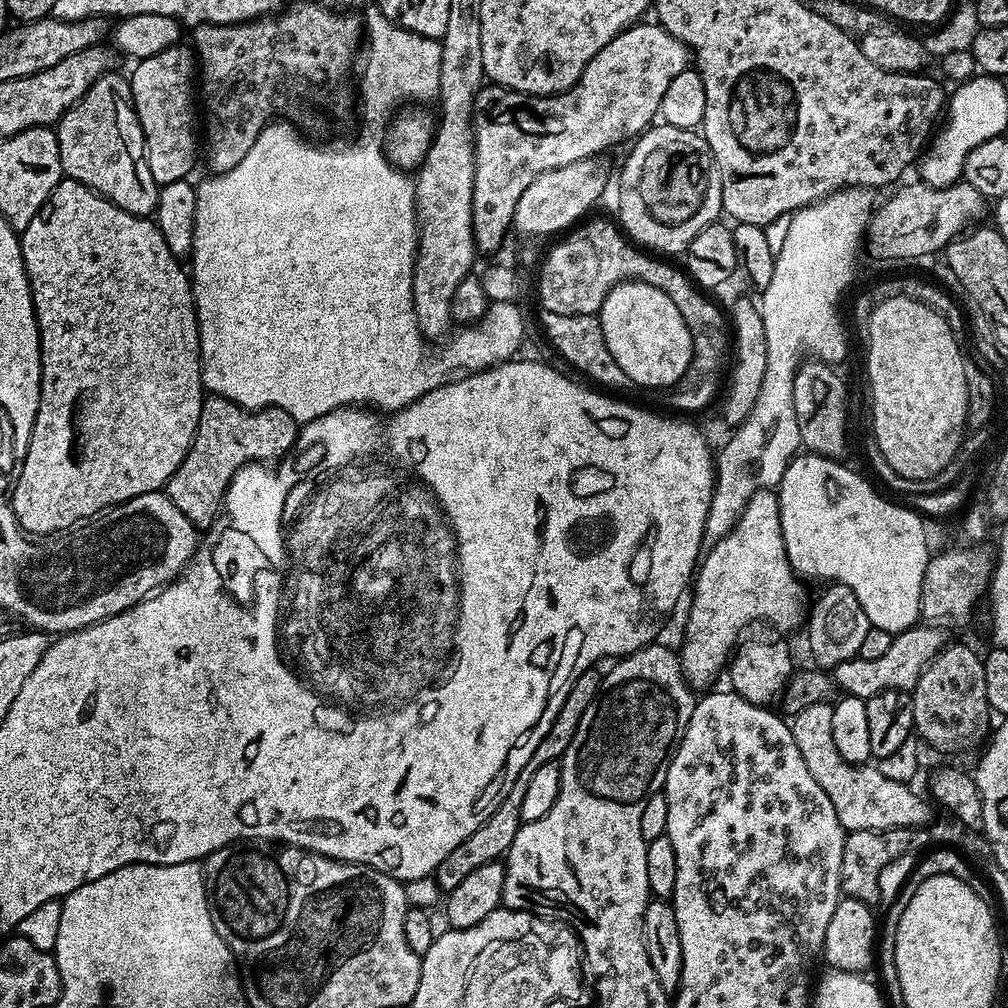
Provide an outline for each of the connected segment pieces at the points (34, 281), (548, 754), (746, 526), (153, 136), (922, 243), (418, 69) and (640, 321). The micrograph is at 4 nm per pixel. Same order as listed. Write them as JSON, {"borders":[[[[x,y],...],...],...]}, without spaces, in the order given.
{"borders":[[[[61,179],[38,214],[25,224],[19,233],[20,249],[28,284],[32,287],[32,305],[40,327],[40,401],[35,416],[31,417],[32,433],[28,449],[12,488],[10,507],[16,522],[25,532],[43,538],[75,529],[81,522],[138,494],[159,492],[168,479],[182,466],[182,458],[192,445],[200,411],[206,399],[206,389],[200,380],[200,327],[196,321],[196,302],[192,298],[189,273],[178,257],[166,246],[160,228],[147,216],[135,216],[99,196],[77,180]]],[[[593,667],[586,669],[573,682],[570,686],[570,694],[566,694],[566,702],[562,702],[562,710],[558,710],[546,738],[542,738],[542,742],[538,742],[534,754],[530,754],[530,762],[526,762],[526,766],[522,766],[522,770],[518,770],[518,778],[514,778],[514,782],[508,786],[506,798],[498,807],[492,809],[489,816],[485,816],[484,821],[478,824],[475,830],[468,833],[466,842],[454,846],[454,850],[450,850],[450,854],[446,854],[446,858],[442,858],[442,862],[438,862],[434,875],[436,885],[440,887],[441,893],[452,892],[454,886],[459,886],[473,870],[478,870],[478,866],[484,866],[486,862],[500,860],[507,853],[509,846],[514,842],[514,834],[520,829],[522,823],[520,818],[522,797],[526,794],[526,786],[530,783],[530,777],[540,767],[559,761],[563,756],[564,751],[568,749],[574,738],[574,730],[578,730],[578,722],[582,722],[582,714],[586,714],[586,706],[590,706],[590,702],[594,702],[601,687],[602,678]]],[[[772,490],[756,492],[750,502],[746,502],[746,510],[742,510],[735,526],[722,539],[715,541],[699,561],[690,592],[692,605],[688,608],[688,621],[684,624],[684,645],[678,648],[680,670],[689,685],[696,690],[712,686],[707,684],[714,683],[716,675],[725,671],[742,633],[749,626],[763,622],[776,630],[796,628],[799,624],[801,627],[806,620],[806,604],[804,608],[804,588],[800,584],[803,584],[801,577],[790,566],[786,554],[777,493]]],[[[177,43],[172,48],[162,50],[160,54],[155,54],[153,57],[146,58],[139,61],[135,65],[137,67],[130,72],[130,83],[132,85],[132,95],[130,97],[130,103],[136,110],[136,117],[138,122],[142,126],[142,134],[144,135],[144,153],[148,159],[148,165],[150,166],[150,174],[154,174],[154,182],[156,185],[169,184],[170,182],[178,182],[179,180],[187,180],[193,174],[192,167],[196,164],[196,151],[201,151],[202,140],[196,137],[196,116],[198,120],[198,61],[196,59],[196,53],[191,47],[183,48],[183,43]]],[[[923,182],[915,183],[901,183],[895,189],[897,192],[869,215],[866,252],[874,259],[916,260],[931,252],[943,253],[948,243],[971,229],[984,212],[986,197],[967,182],[957,182],[945,188],[932,188]]],[[[374,2],[366,8],[362,12],[366,51],[362,56],[364,69],[358,72],[358,100],[364,103],[365,122],[372,128],[383,129],[392,111],[395,113],[413,102],[435,101],[439,97],[442,46],[439,40],[399,28]]],[[[623,280],[606,294],[598,313],[602,334],[614,362],[622,366],[633,385],[668,390],[679,382],[691,364],[691,336],[678,306],[654,286],[641,280]]]]}

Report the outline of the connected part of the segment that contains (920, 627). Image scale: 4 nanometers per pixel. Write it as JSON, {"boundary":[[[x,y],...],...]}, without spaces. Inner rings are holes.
{"boundary":[[[918,622],[905,632],[895,633],[886,654],[879,658],[862,658],[858,655],[831,669],[830,677],[843,695],[857,696],[865,702],[874,694],[882,694],[886,690],[907,692],[916,687],[918,678],[927,670],[928,663],[946,646],[944,636],[945,629],[937,628],[935,624]]]}

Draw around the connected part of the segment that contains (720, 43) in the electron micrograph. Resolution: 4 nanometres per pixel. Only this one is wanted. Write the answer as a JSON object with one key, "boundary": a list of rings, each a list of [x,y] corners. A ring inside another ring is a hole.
{"boundary":[[[840,24],[834,28],[672,28],[669,34],[687,46],[694,57],[694,67],[702,78],[702,86],[706,88],[702,135],[716,160],[716,169],[722,182],[723,215],[733,216],[733,221],[741,224],[769,226],[779,216],[787,217],[793,212],[799,212],[808,204],[823,200],[842,188],[877,190],[887,184],[895,185],[901,179],[899,176],[911,164],[913,167],[917,163],[926,147],[926,138],[933,135],[946,108],[946,88],[944,92],[943,86],[934,77],[914,72],[887,72],[882,70],[882,66],[874,66],[874,62],[862,54],[859,39],[851,36]]]}

